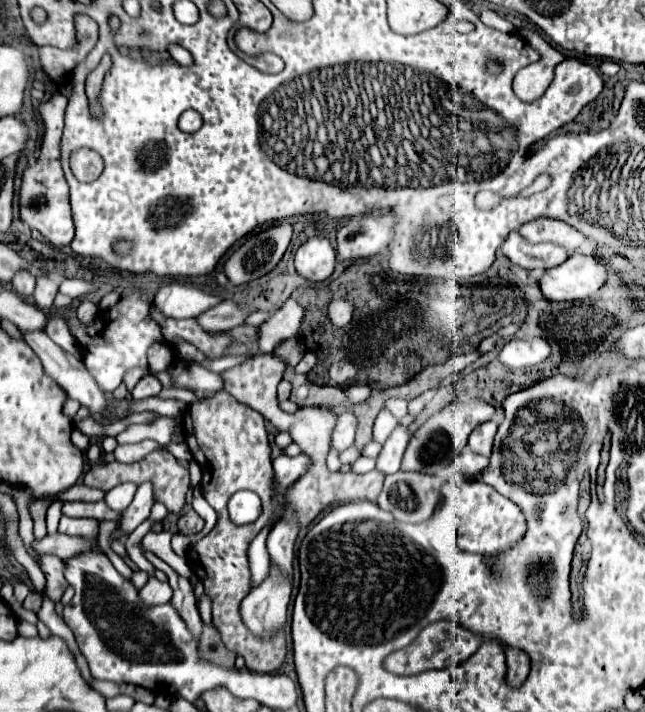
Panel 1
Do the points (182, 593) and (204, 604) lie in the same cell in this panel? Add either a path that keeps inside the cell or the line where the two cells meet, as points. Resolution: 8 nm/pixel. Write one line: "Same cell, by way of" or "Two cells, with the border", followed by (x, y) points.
Two cells, with the border (197, 599), (197, 609), (199, 610), (201, 619), (203, 620), (204, 624)

